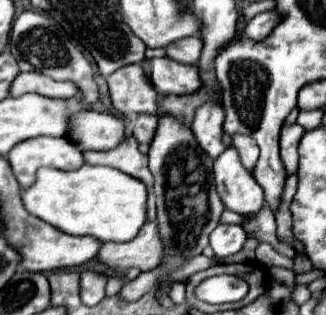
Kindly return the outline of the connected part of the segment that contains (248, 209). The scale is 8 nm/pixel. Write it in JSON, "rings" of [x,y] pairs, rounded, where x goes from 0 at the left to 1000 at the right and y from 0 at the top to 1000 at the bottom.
{"rings":[[[693,470],[663,502],[656,559],[669,616],[699,667],[730,679],[779,679],[816,648],[804,597],[779,571],[773,546],[742,533],[718,470]]]}

